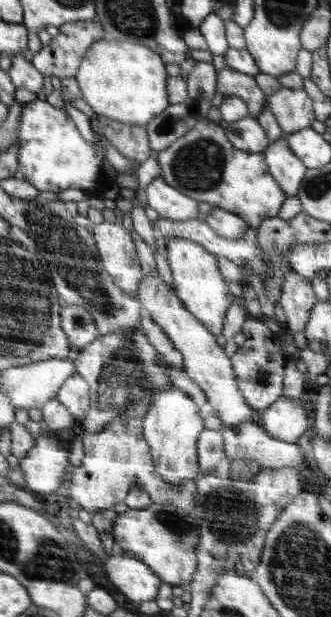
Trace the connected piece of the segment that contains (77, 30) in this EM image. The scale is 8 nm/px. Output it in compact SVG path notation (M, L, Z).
M98 20L67 22L58 26L60 32L34 56L29 56L32 66L43 75L70 78L76 76L86 51L94 42L106 38Z

